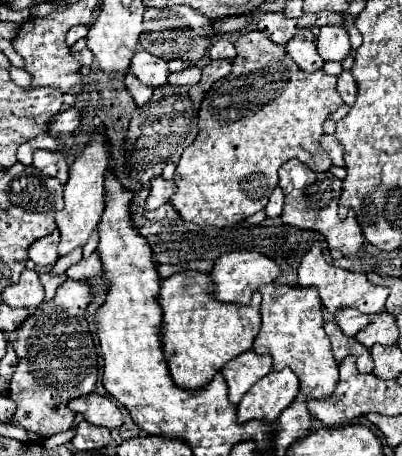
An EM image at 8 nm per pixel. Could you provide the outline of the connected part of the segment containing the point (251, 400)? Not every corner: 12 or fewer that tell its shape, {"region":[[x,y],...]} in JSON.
{"region":[[271,371],[243,395],[237,421],[275,421],[299,379]]}

